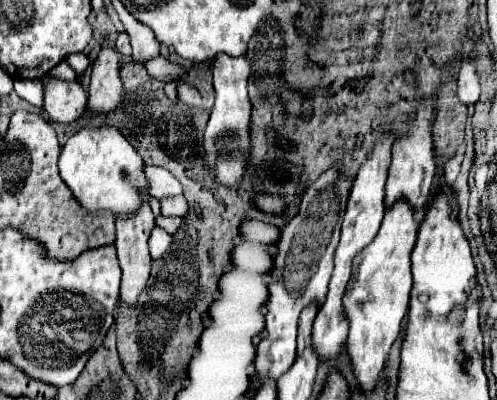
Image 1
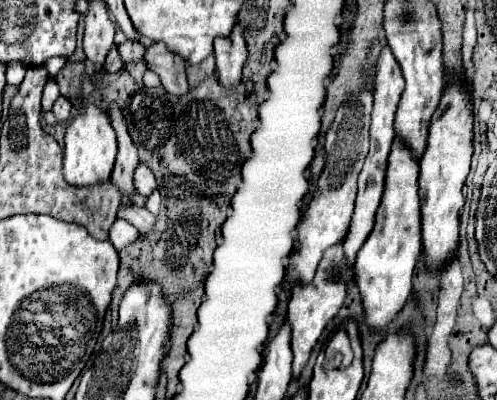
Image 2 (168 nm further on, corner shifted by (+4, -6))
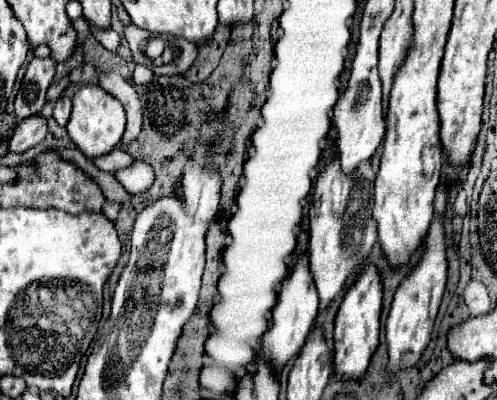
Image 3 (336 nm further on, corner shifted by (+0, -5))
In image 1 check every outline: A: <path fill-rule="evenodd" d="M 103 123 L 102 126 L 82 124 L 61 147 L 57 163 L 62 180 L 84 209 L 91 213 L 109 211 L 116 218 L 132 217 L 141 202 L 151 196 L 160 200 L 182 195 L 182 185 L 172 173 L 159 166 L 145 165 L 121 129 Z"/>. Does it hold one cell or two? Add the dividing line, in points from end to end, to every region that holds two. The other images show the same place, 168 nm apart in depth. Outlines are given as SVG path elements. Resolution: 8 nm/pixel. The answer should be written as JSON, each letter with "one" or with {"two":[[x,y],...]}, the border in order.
{"A":{"two":[[145,165],[143,167],[143,174],[148,184],[149,196]]}}

